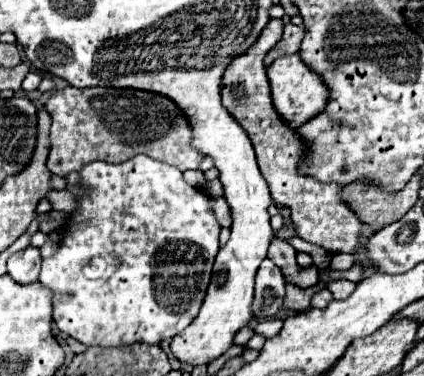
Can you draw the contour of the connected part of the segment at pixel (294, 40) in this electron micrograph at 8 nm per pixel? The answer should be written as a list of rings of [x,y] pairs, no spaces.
[[[287,23],[281,41],[267,53],[267,57],[265,57],[265,65],[269,67],[277,57],[285,57],[285,55],[293,55],[293,53],[297,53],[297,51],[299,51],[299,45],[301,45],[301,39],[303,39],[303,33],[305,33],[303,27],[297,27],[297,25]]]

